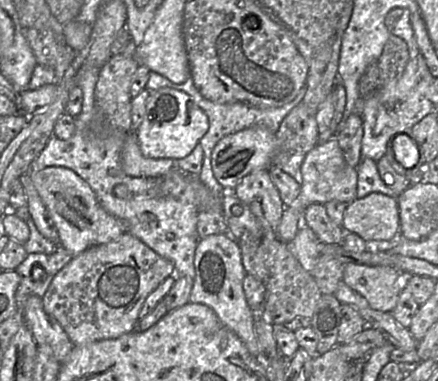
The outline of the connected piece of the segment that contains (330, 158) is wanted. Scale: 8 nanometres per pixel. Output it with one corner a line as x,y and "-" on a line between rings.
336,138
319,142
305,154
301,165
302,183
298,197
289,207
285,207
277,226
276,237
284,244
292,241
303,226
303,213
312,203
325,204
337,200
346,204
357,199
357,168
351,167
344,159
343,152

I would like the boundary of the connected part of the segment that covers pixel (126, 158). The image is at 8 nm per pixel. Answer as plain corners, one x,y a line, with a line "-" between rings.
129,131
121,150
123,171
132,177
158,177
176,166
178,160
148,158
141,152
137,131

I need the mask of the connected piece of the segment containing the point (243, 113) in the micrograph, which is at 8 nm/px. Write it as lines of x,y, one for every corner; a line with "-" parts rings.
150,71
149,79
146,84
146,88
149,90
158,90
160,88
170,87
176,90
180,90
191,96
194,102
203,110
203,112
207,115
209,120
209,128
207,133
200,139
199,144
203,149
203,165
201,173
199,174
199,179
203,184
205,184
215,195
219,195
221,197
221,201
227,192
215,179
212,166
211,166
211,155
216,144
225,136
230,135
232,133
236,133
243,129
261,125
265,126
268,130
273,133
276,133
279,129
279,126
282,120
288,115
288,113
300,104
305,97
306,92
306,84
301,88
296,98
280,107
270,107
270,108
257,108
251,106
249,104
243,102
235,102
235,103
225,103
219,104
212,102
206,98
204,98
199,91
196,89
193,79
191,76
183,83
175,84
166,77
154,72

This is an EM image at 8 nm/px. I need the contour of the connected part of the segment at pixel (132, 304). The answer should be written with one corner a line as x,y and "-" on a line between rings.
124,233
108,243
83,251
66,264
53,278
43,296
43,308
63,328
74,346
90,342
116,339
134,331
139,312
147,297
167,277
175,276
174,264
161,257
140,239

